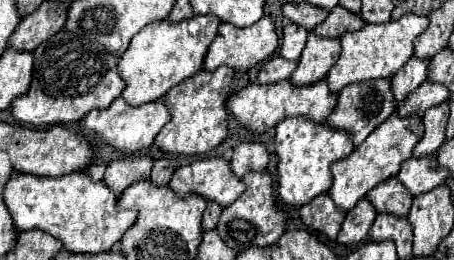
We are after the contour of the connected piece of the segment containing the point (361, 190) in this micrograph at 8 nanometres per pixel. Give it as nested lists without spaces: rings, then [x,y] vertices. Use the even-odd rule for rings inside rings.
[[[392,113],[346,159],[336,161],[332,165],[334,183],[332,183],[332,187],[330,187],[328,193],[330,193],[332,201],[334,201],[334,205],[338,205],[338,209],[342,209],[342,211],[350,211],[356,205],[356,201],[362,199],[372,187],[376,187],[378,183],[394,177],[398,173],[398,169],[400,169],[400,163],[410,157],[414,145],[422,137],[422,133],[424,133],[424,125],[422,125],[422,119],[420,117],[400,119],[396,113]]]

